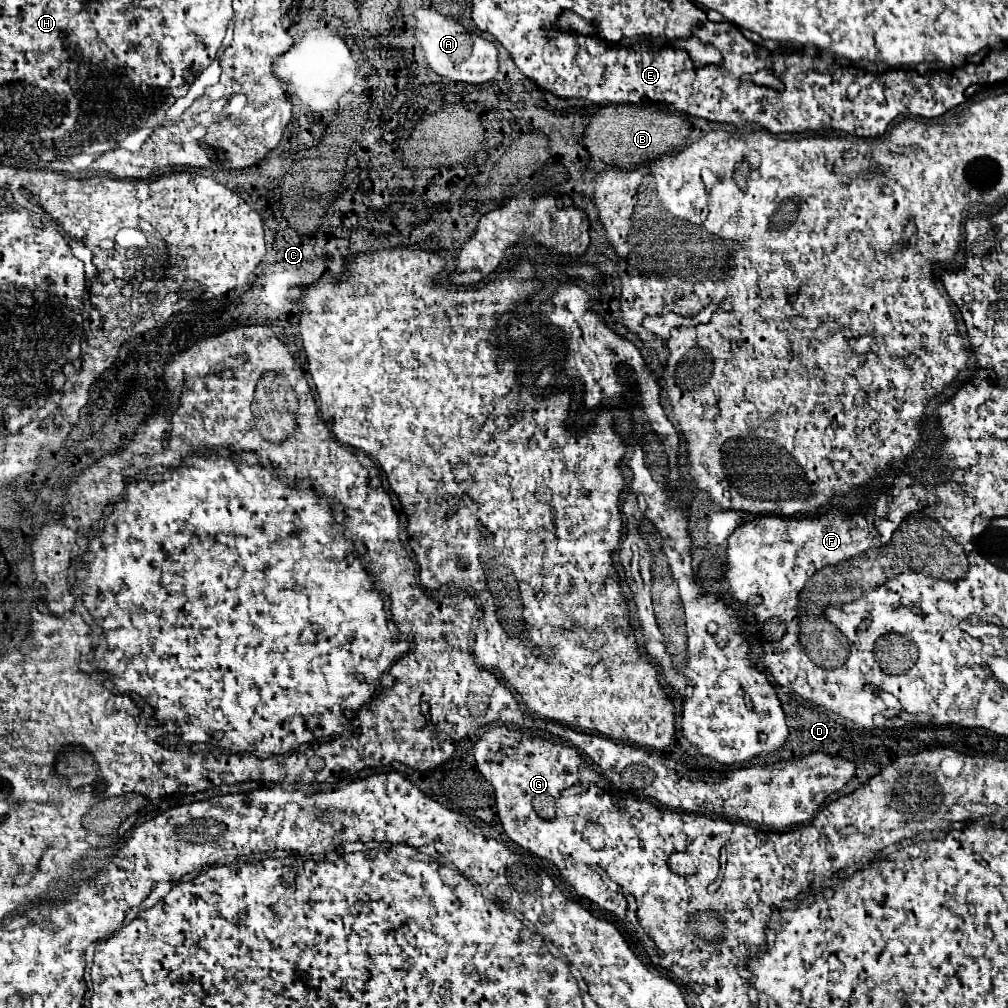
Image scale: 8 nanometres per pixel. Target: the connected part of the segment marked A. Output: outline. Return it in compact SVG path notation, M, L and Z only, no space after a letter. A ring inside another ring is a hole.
M420 8L414 12L416 26L414 26L414 38L420 44L426 64L432 72L436 72L442 78L450 78L456 82L468 82L468 84L484 84L490 82L498 72L498 50L494 42L486 40L484 36L478 36L476 32L464 30L462 24L458 24L452 18L446 18L434 10Z

